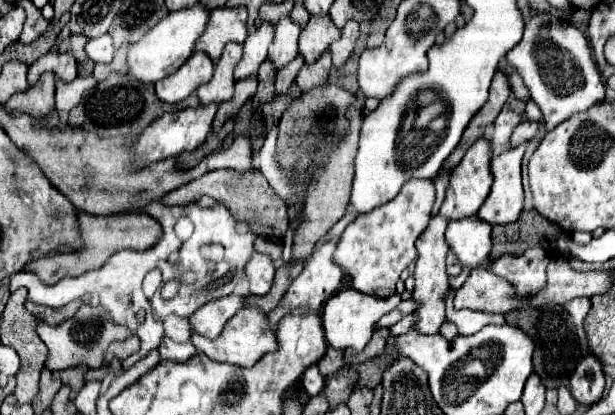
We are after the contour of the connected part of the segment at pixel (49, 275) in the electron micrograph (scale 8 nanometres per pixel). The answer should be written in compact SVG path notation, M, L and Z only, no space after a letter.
M78 212L76 220L78 220L78 230L80 230L82 242L84 242L84 246L80 250L74 250L68 254L58 252L56 256L34 260L34 262L26 264L24 270L36 274L46 284L56 284L64 276L80 276L88 270L100 268L104 264L104 260L108 260L108 256L114 252L146 250L158 240L158 236L162 232L160 224L144 212L120 212L120 216L88 216L86 212Z

